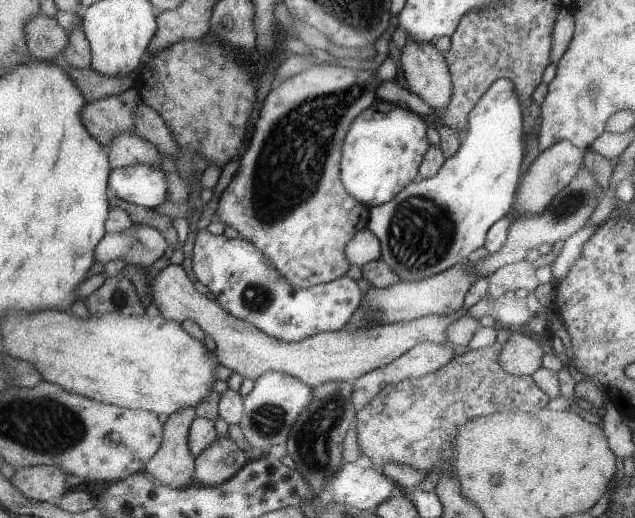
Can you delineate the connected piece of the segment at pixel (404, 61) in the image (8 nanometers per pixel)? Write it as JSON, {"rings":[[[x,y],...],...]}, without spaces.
{"rings":[[[408,38],[399,61],[408,91],[432,110],[444,110],[452,94],[451,73],[446,59],[434,50],[434,44]]]}

